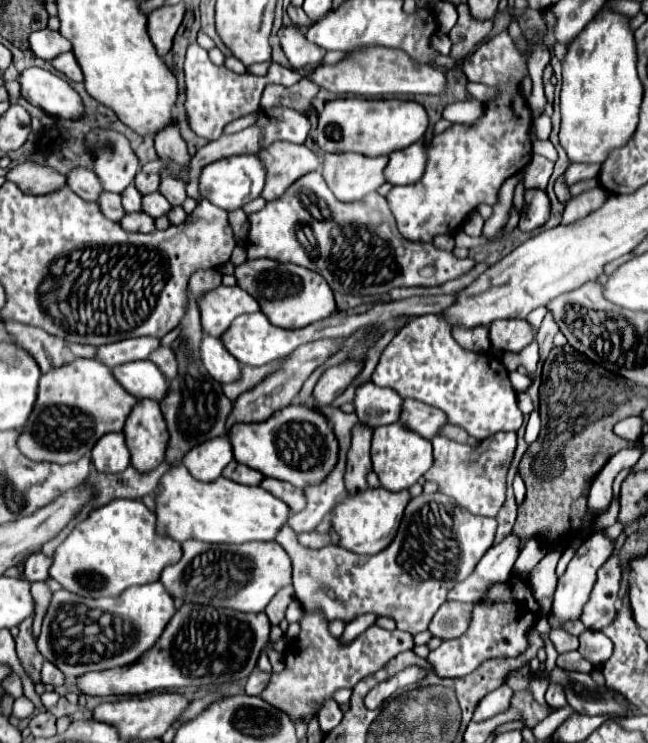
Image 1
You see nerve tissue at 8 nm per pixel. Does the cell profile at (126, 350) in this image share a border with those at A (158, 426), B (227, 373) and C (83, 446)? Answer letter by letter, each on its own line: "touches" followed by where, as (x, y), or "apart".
A: apart
B: apart
C: touches (102, 363)

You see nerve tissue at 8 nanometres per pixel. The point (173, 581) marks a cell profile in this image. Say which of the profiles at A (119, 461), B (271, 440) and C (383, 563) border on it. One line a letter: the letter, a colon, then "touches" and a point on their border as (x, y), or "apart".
A: apart
B: apart
C: touches (289, 556)

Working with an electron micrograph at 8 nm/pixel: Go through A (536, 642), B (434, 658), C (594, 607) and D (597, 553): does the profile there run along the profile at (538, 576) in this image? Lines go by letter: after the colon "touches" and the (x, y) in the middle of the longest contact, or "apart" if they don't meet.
A: apart
B: touches (531, 590)
C: apart
D: touches (555, 586)

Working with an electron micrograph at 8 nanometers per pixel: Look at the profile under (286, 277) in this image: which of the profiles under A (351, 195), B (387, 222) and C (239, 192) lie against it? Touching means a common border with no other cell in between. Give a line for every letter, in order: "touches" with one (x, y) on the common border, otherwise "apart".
A: apart
B: touches (298, 265)
C: apart

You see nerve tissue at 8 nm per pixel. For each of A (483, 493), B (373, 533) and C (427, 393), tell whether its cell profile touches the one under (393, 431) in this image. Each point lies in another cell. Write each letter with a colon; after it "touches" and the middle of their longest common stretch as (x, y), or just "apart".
A: touches (432, 457)
B: touches (390, 490)
C: apart

